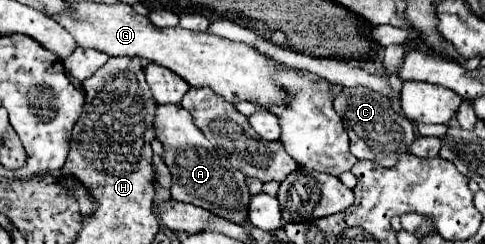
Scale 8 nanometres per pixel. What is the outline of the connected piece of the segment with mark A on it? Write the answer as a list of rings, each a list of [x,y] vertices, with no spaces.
[[[157,104],[155,112],[155,138],[163,144],[163,162],[171,172],[171,198],[179,202],[189,202],[193,206],[205,208],[211,214],[231,220],[235,224],[245,224],[245,210],[249,208],[249,190],[245,176],[235,170],[225,156],[221,156],[211,142],[197,130],[191,114],[179,104]]]

